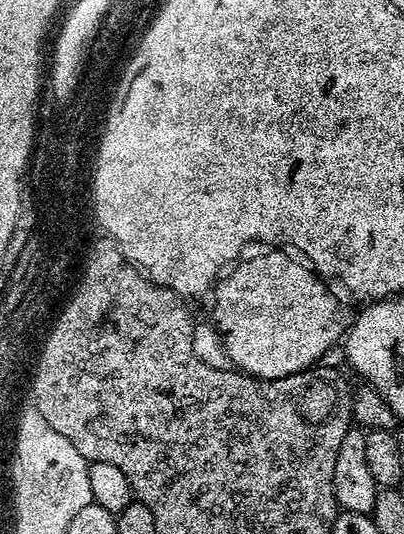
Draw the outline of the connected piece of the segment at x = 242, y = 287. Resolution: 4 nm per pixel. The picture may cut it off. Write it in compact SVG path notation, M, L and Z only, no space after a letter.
M283 249L264 251L267 251L264 255L255 255L252 259L244 258L236 262L216 282L213 288L215 327L223 338L223 347L227 350L228 357L235 362L232 364L244 375L253 375L256 379L280 379L316 366L322 360L319 358L338 339L340 342L344 338L345 323L343 327L343 319L339 316L339 303L335 300L334 293L306 262Z

